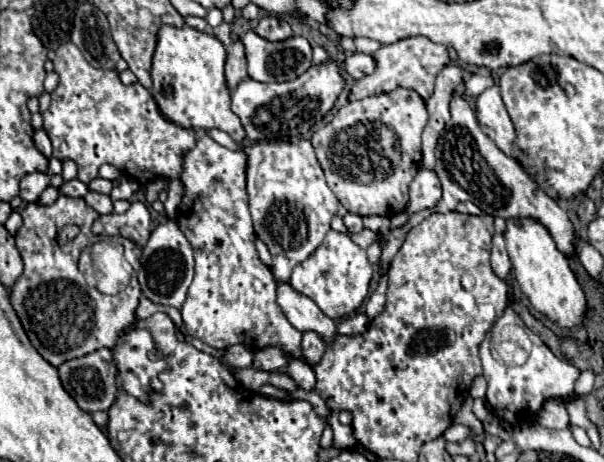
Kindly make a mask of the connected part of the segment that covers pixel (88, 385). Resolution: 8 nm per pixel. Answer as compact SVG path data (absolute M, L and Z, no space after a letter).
M99 348L87 356L63 362L59 366L59 378L61 384L65 388L65 392L77 402L77 406L89 414L97 412L97 410L109 410L109 406L115 402L117 398L117 368L111 356L109 348Z

